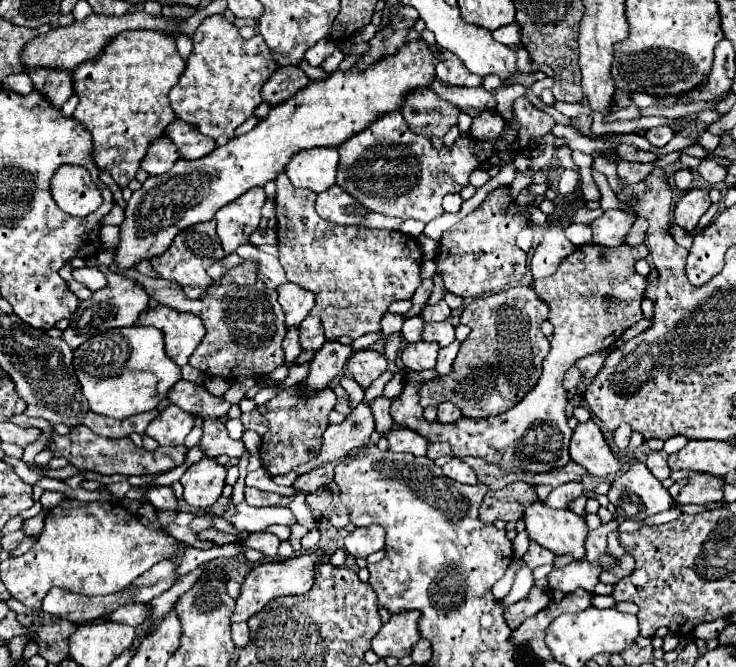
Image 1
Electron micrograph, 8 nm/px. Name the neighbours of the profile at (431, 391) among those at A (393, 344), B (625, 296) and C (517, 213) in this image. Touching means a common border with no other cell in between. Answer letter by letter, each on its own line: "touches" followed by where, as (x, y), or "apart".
A: apart
B: touches (522, 397)
C: touches (492, 293)

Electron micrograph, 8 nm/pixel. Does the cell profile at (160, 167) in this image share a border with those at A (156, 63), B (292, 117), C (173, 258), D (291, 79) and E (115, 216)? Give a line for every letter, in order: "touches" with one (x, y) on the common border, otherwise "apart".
A: touches (149, 148)
B: touches (165, 172)
C: apart
D: apart
E: apart

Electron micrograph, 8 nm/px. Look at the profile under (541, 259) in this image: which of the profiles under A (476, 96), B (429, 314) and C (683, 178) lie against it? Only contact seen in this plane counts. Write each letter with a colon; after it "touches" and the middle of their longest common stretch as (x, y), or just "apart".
A: apart
B: apart
C: apart

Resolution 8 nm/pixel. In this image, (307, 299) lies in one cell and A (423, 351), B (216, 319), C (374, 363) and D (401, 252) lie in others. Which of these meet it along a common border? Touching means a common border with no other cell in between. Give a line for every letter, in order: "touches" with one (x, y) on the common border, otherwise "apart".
A: apart
B: touches (281, 309)
C: apart
D: touches (307, 291)

